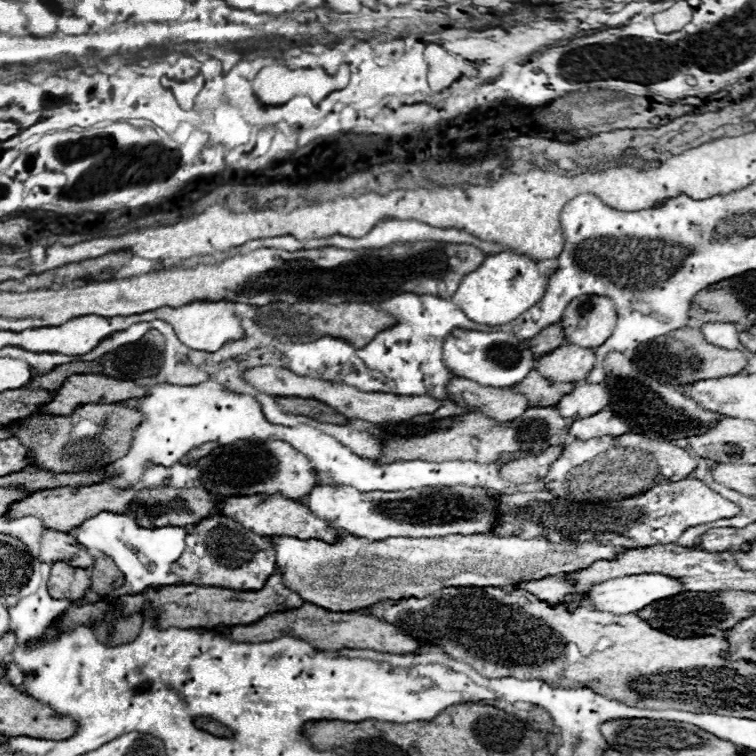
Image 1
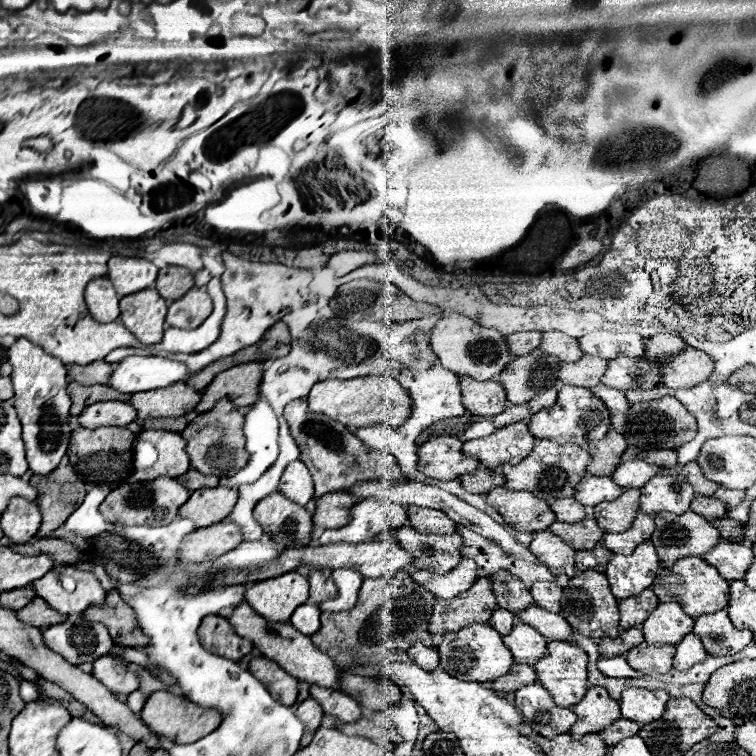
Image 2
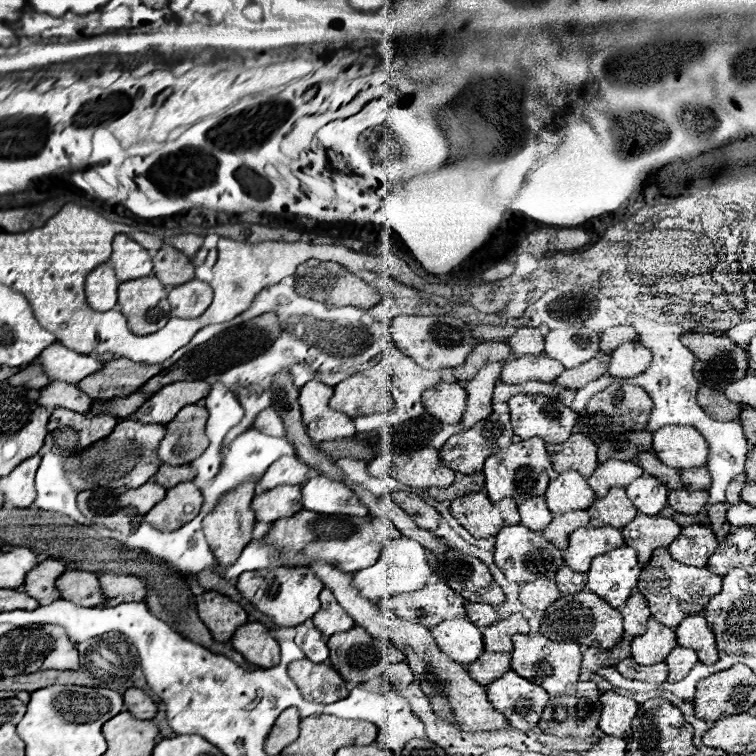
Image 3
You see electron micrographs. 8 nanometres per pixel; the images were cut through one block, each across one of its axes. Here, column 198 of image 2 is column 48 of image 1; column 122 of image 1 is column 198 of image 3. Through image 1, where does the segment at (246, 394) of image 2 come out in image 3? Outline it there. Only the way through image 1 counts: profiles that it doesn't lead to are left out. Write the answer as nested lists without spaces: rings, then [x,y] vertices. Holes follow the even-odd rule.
[[[204,380],[194,382],[174,382],[164,388],[160,388],[148,402],[144,402],[130,418],[136,418],[138,422],[164,422],[168,424],[178,410],[182,410],[188,404],[196,404],[202,400],[210,390],[210,384]]]

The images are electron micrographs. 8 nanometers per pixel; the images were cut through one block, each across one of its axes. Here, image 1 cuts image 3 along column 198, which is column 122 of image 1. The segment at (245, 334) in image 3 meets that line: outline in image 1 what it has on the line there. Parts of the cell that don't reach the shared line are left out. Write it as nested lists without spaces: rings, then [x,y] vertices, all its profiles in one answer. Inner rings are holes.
[[[148,330],[138,342],[132,344],[124,344],[120,348],[116,348],[110,354],[100,356],[98,360],[92,362],[70,362],[70,366],[58,366],[58,370],[50,370],[50,374],[38,374],[38,378],[34,378],[34,382],[28,382],[26,388],[44,388],[44,390],[56,390],[58,386],[62,386],[64,378],[72,376],[72,374],[104,374],[110,378],[118,378],[118,380],[136,380],[136,378],[150,378],[154,376],[160,366],[162,366],[162,354],[164,354],[164,338],[158,330]],[[78,368],[78,370],[76,370]],[[60,372],[60,374],[54,374]]]

